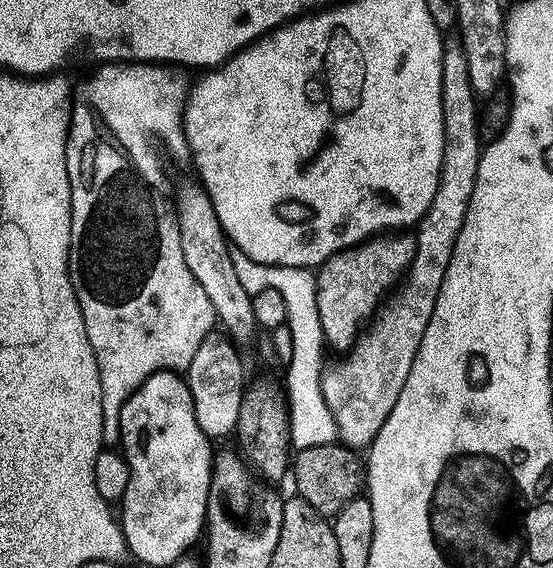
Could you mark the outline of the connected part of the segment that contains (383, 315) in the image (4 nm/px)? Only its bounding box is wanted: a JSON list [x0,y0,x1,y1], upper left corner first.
[321,43,481,447]

